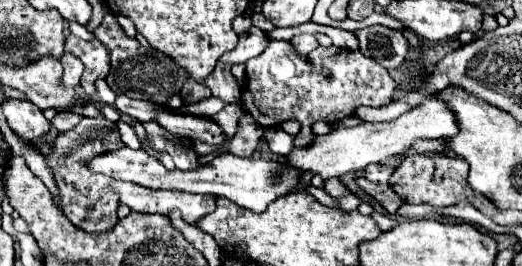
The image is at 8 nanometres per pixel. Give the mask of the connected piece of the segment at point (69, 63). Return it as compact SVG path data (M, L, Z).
M65 52L61 56L61 62L63 62L65 72L63 72L63 76L61 76L59 82L63 84L63 88L77 88L79 86L79 80L81 80L81 74L83 74L81 60L75 58L75 56L71 56L69 52Z

